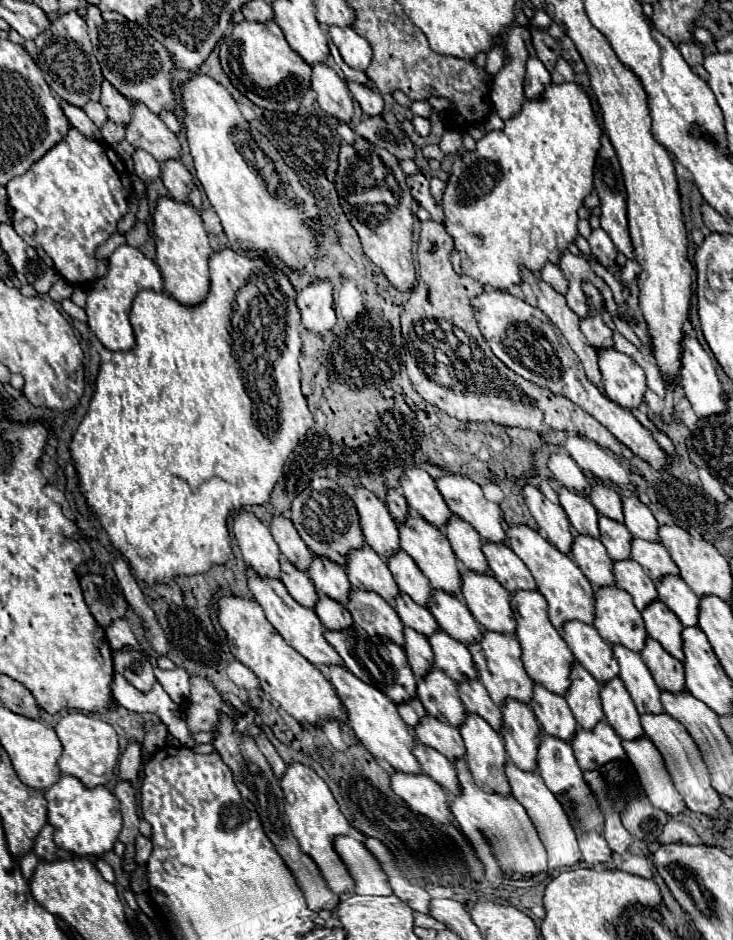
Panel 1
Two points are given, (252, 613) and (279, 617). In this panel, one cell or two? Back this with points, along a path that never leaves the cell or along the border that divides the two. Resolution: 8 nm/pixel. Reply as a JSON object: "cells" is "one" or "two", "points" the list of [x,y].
{"cells":"two","points":[[253,599],[262,606],[266,618],[276,628],[278,634],[292,648],[300,652],[304,658],[307,658],[317,667],[322,668]]}

